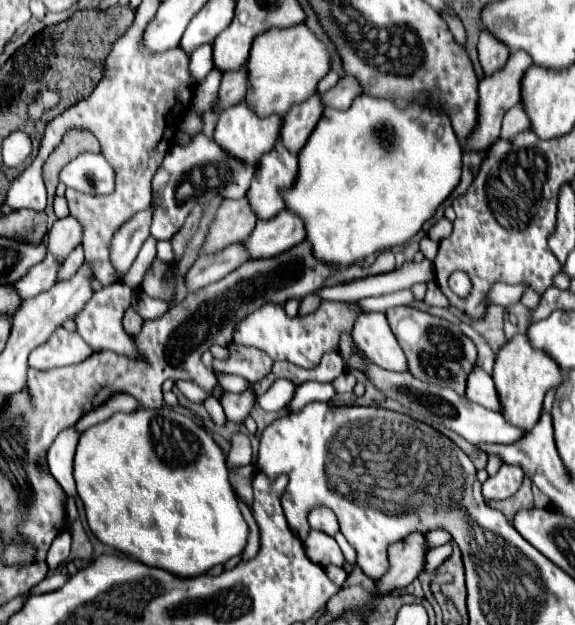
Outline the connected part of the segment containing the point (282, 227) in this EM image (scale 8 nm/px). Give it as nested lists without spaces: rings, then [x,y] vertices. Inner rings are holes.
[[[282,210],[270,220],[258,220],[244,248],[252,260],[272,258],[304,240],[304,224],[290,210]]]

